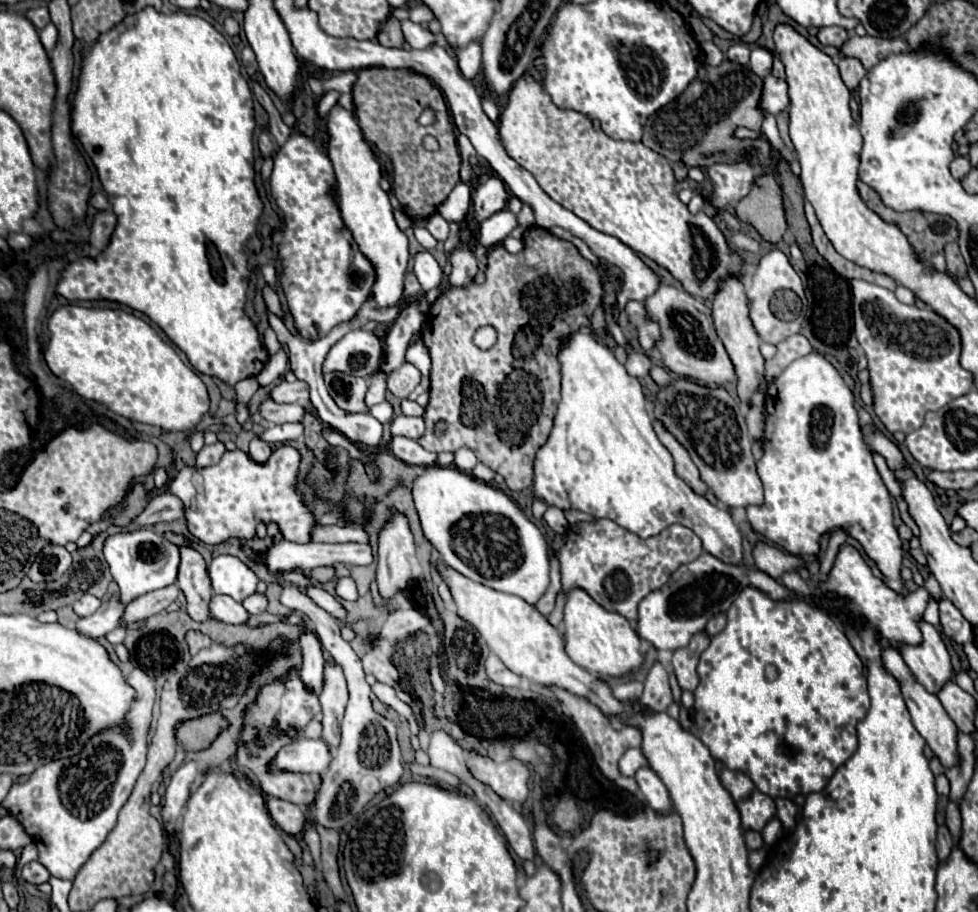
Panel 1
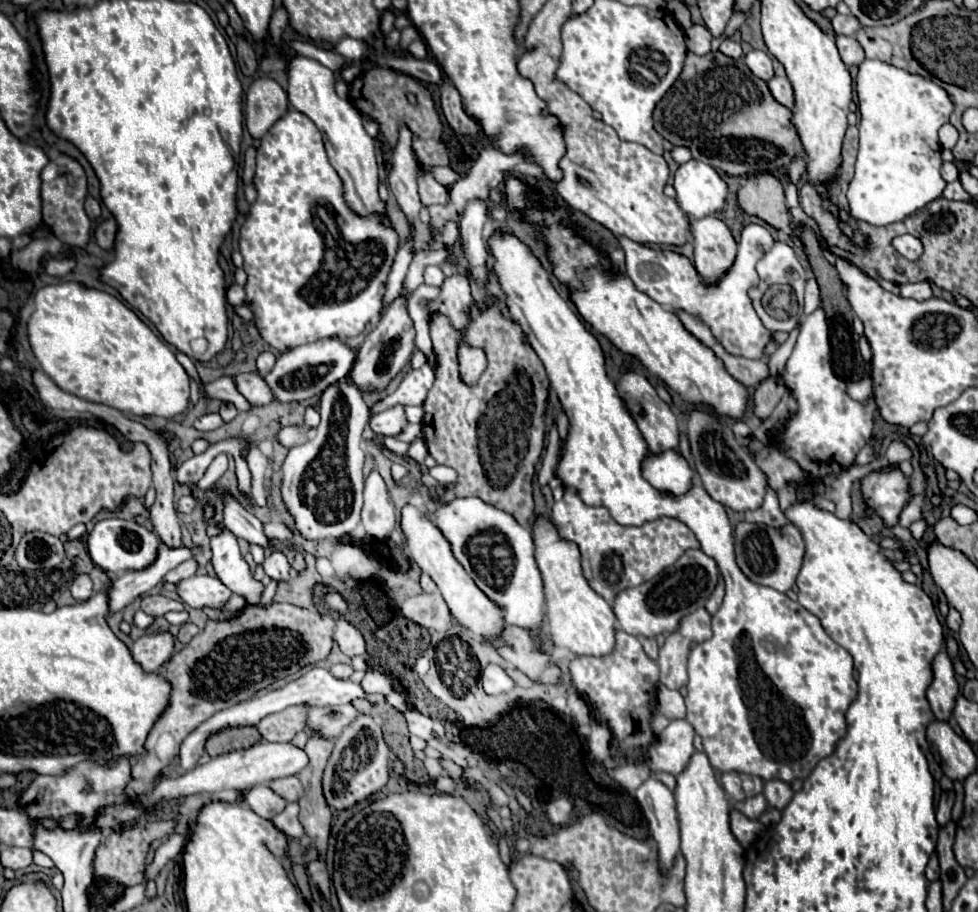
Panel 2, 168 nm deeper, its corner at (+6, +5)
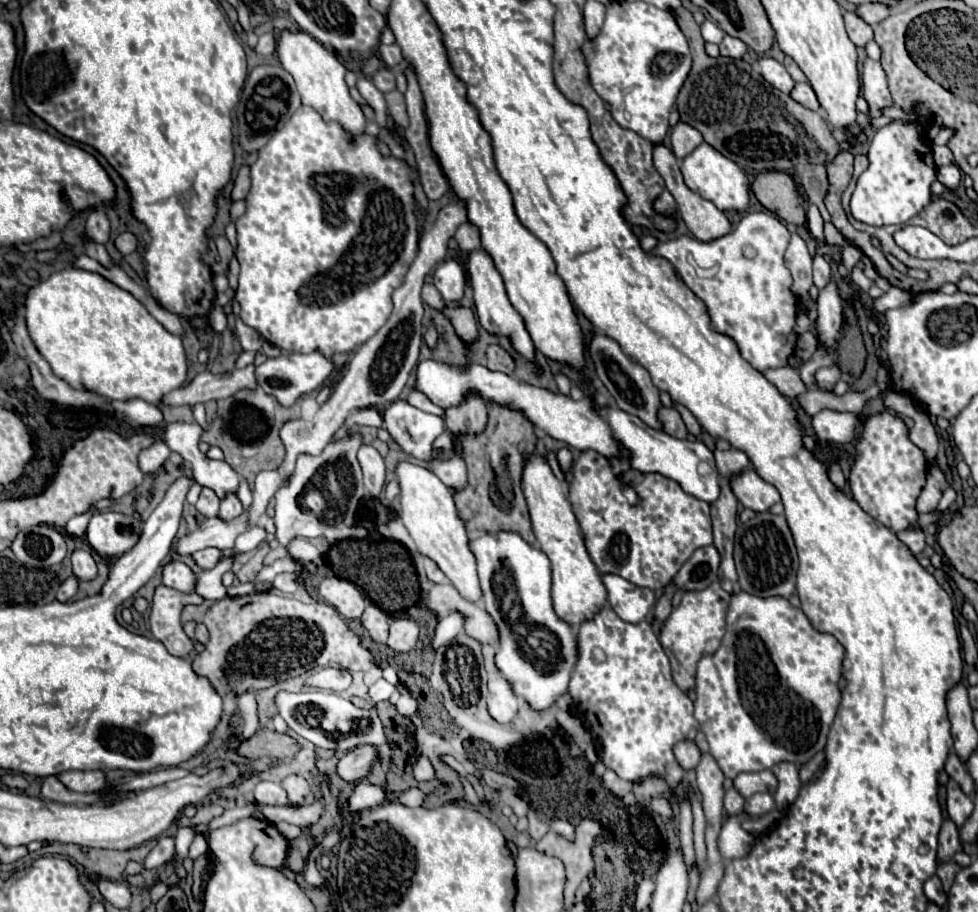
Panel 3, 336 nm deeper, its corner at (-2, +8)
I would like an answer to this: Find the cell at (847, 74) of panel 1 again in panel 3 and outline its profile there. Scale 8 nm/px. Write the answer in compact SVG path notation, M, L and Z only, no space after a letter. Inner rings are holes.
M845 13L845 27L847 27L847 35L855 43L855 47L865 47L873 39L871 25L867 25L855 13Z

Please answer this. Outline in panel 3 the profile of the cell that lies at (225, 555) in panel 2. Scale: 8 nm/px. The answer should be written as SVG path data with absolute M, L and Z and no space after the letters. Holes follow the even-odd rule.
M227 495L227 499L221 501L221 509L219 509L221 521L233 521L241 513L243 513L243 507L241 507L241 501L237 499L237 495Z

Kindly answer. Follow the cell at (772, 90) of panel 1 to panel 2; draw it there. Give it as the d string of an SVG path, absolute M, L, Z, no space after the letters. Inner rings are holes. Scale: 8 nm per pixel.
M775 76L771 82L769 82L769 90L773 94L773 98L777 102L781 102L783 106L787 106L789 110L795 108L795 98L793 98L793 86L789 84L787 78L779 78Z

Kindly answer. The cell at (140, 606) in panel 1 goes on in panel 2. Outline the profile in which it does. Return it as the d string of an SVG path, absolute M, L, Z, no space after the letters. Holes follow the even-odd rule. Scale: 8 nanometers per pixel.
M185 560L185 562L179 564L177 568L173 568L163 580L175 584L177 580L183 580L183 578L191 578L191 576L195 576L195 574L197 574L197 568L199 568L199 564L197 564L195 560Z

